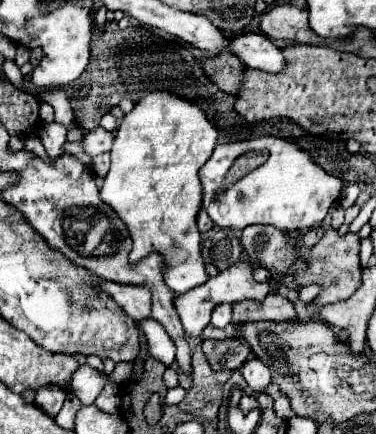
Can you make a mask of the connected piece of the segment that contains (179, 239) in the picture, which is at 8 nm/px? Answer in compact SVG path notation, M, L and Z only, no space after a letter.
M150 91L120 121L110 151L112 165L100 189L102 201L108 203L120 215L120 219L126 223L134 239L130 261L136 263L150 251L164 255L166 259L164 281L178 295L194 287L200 287L208 281L208 273L204 269L200 253L200 231L196 229L196 215L202 205L202 187L198 181L198 171L212 157L216 141L218 141L218 129L212 125L212 121L208 121L206 113L196 103L184 97L176 97L172 93Z

